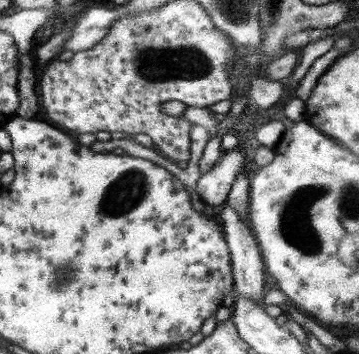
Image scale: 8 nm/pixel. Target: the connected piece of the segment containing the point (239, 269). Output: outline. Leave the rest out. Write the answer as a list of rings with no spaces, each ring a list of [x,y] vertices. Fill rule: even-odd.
[[[226,202],[218,216],[231,254],[234,287],[241,296],[262,303],[266,268],[249,225]]]

